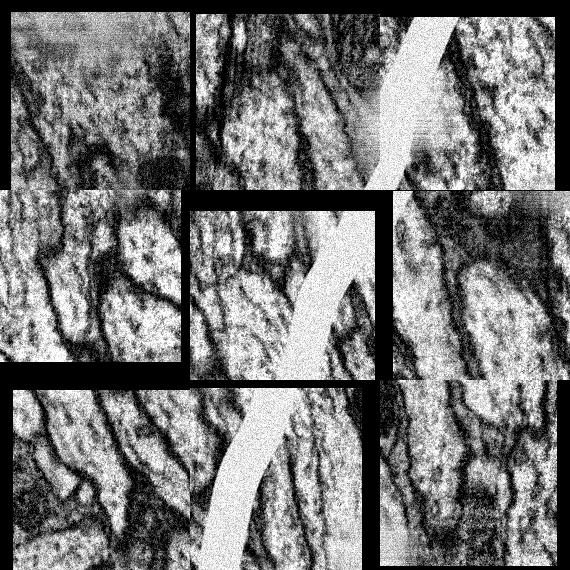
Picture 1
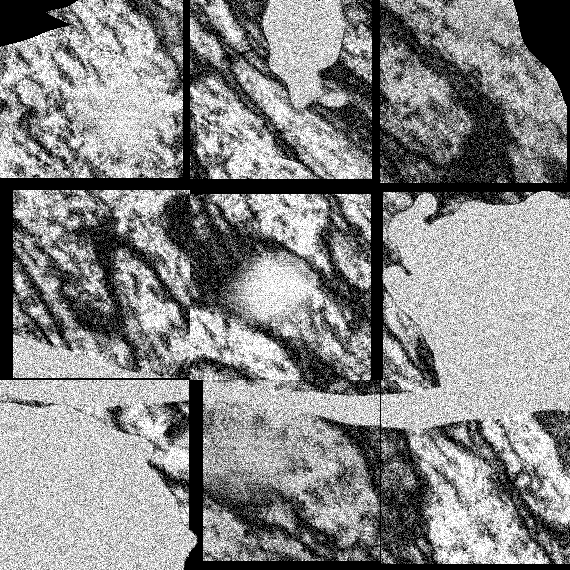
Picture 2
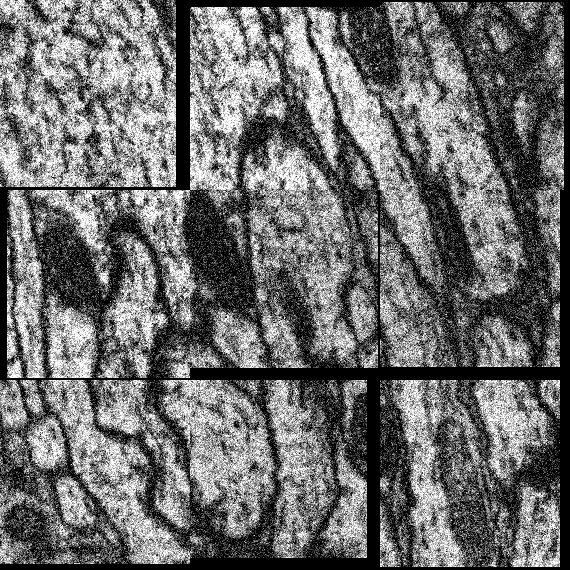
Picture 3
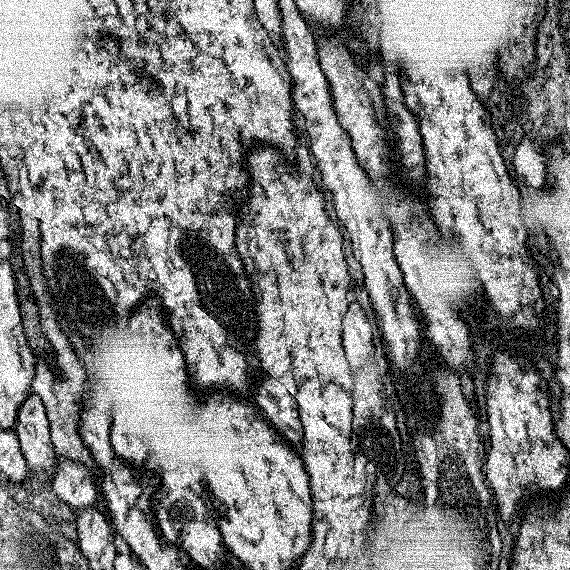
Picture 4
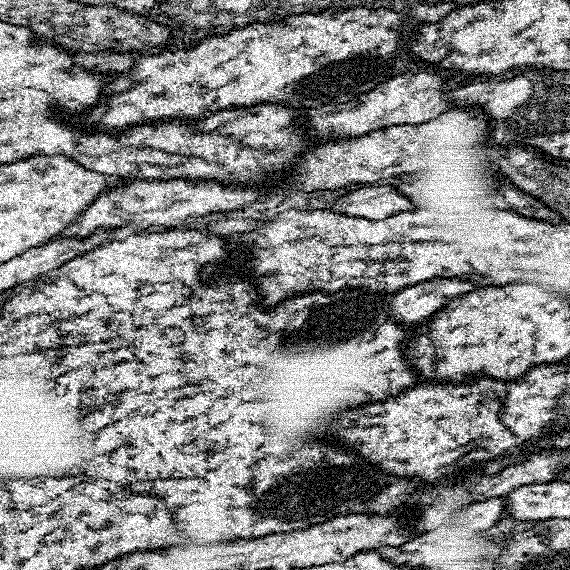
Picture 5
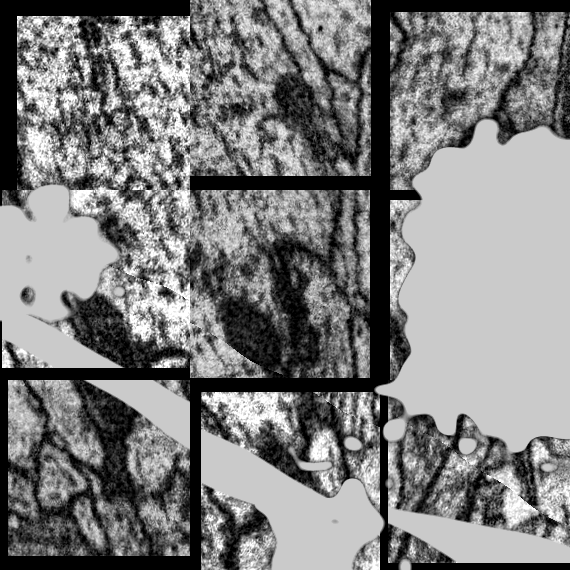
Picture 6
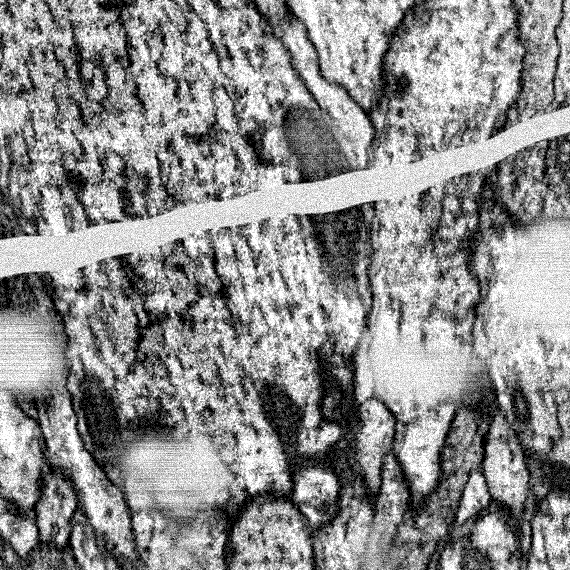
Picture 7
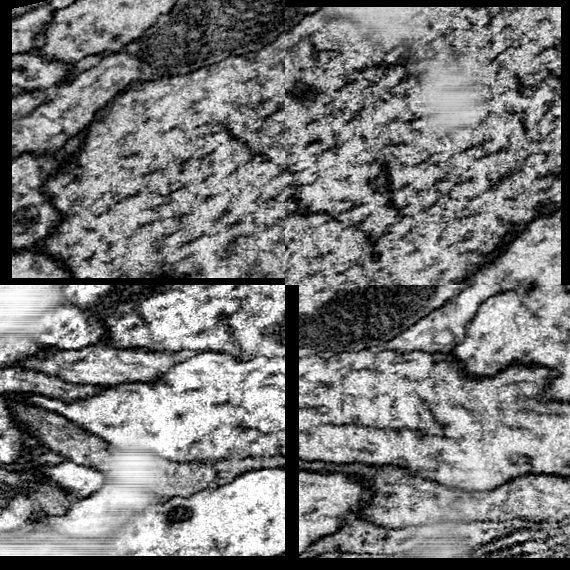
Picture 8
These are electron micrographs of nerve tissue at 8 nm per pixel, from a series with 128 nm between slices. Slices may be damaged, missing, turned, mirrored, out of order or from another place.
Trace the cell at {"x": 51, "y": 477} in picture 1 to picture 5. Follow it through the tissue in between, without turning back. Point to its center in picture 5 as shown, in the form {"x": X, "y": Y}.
{"x": 532, "y": 501}

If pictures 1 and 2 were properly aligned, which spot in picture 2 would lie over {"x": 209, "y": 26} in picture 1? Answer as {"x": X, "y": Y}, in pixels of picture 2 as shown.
{"x": 103, "y": 23}

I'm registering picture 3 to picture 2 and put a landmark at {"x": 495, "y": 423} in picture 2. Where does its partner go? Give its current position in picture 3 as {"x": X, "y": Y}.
{"x": 413, "y": 465}

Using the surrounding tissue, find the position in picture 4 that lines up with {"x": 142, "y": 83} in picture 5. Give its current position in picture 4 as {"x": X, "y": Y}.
{"x": 462, "y": 117}

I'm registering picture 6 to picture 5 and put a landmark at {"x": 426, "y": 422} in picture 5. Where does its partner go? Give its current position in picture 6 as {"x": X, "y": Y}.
{"x": 168, "y": 446}

